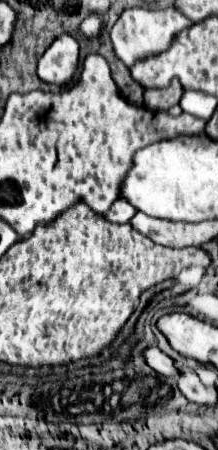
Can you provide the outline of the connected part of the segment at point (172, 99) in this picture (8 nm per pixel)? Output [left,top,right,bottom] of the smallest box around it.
[144,80,184,112]

